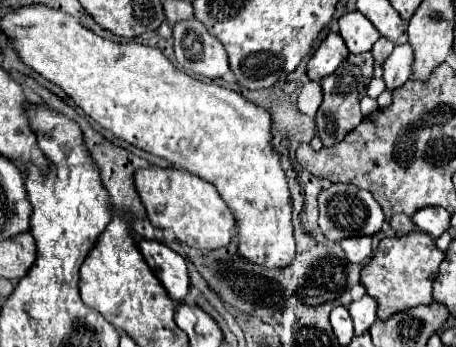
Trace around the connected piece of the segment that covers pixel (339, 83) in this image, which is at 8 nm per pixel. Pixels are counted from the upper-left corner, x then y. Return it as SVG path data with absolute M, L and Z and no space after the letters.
M371 52L365 54L349 54L347 60L329 76L321 80L321 88L323 88L323 104L317 110L317 130L319 130L319 138L323 142L325 148L335 146L335 142L341 142L361 120L361 92L363 96L367 96L367 86L373 78L373 56Z

